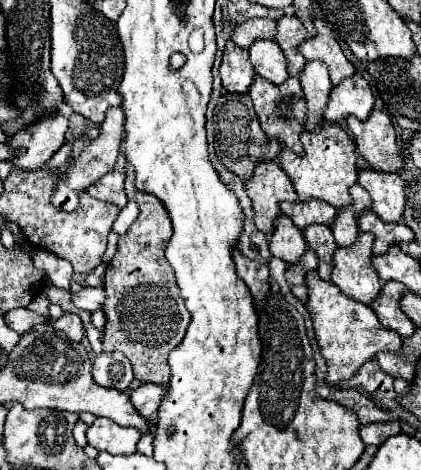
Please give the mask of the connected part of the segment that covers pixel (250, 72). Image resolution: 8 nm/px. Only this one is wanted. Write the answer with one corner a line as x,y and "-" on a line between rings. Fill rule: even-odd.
231,39
227,41
225,51
223,51
219,75
221,75
223,87
229,93
247,93
249,85
253,83
255,69
249,61
249,53
245,49
237,47

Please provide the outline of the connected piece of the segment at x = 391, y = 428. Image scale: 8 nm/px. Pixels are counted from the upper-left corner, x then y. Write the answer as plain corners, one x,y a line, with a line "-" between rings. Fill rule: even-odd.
389,421
389,423
369,423
369,425
361,425
359,427
359,435
365,441
367,447
377,449
387,437
395,435
401,431
401,423
399,421

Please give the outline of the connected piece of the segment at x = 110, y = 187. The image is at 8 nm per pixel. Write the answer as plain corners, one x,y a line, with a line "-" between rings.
111,171
107,173
105,177
101,177
93,187
87,189
87,193
95,199
101,199
101,201
107,201
107,203
113,203
117,205
119,209
123,209
127,205
127,193
125,193
125,187
123,187
123,179
125,175
119,173
119,171

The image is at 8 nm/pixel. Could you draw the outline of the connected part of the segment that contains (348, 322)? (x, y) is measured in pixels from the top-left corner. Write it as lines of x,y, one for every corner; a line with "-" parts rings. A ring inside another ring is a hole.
309,271
305,275
307,281
307,311
313,319
313,331
317,345
321,349
321,355
327,361
327,383
337,383
341,379
351,379
357,369
373,359
379,351
397,351
401,349
401,337
377,321
373,309
365,303
353,301
347,297
337,285
331,281
323,281
317,277
315,271

